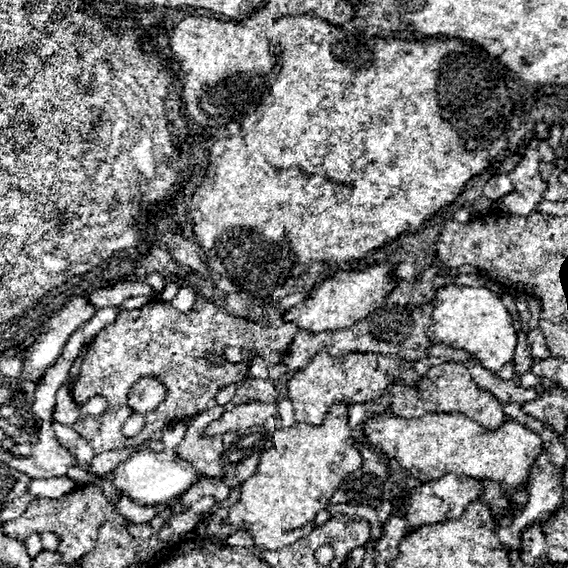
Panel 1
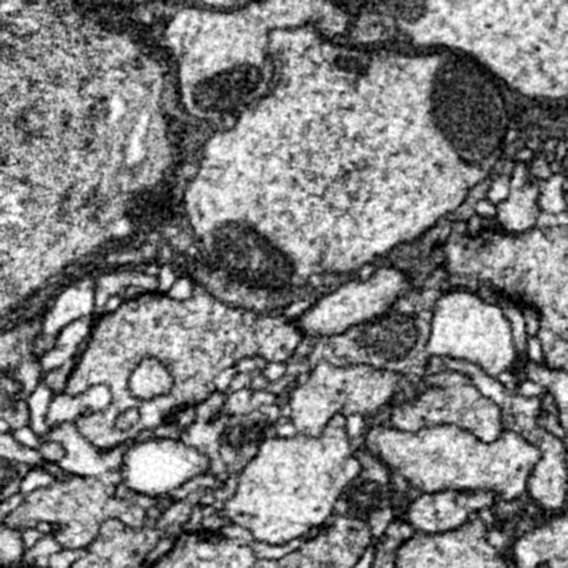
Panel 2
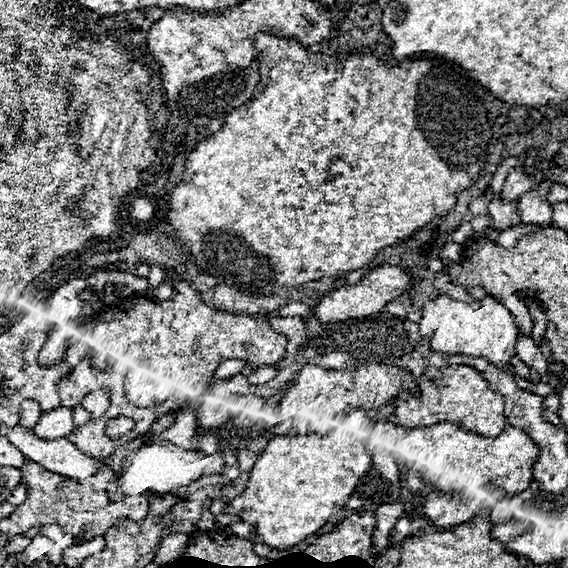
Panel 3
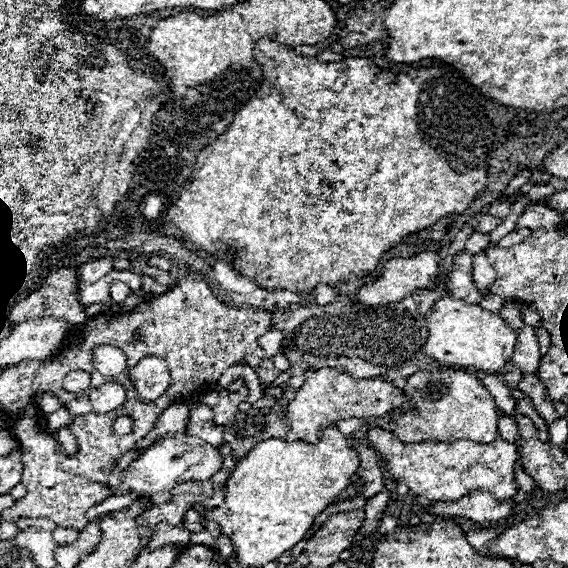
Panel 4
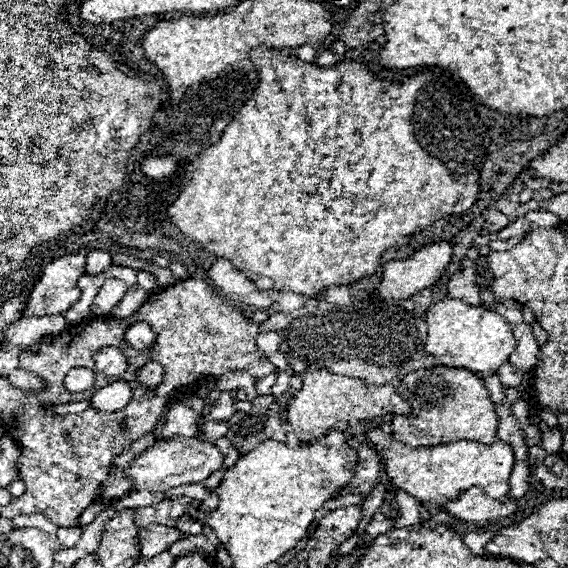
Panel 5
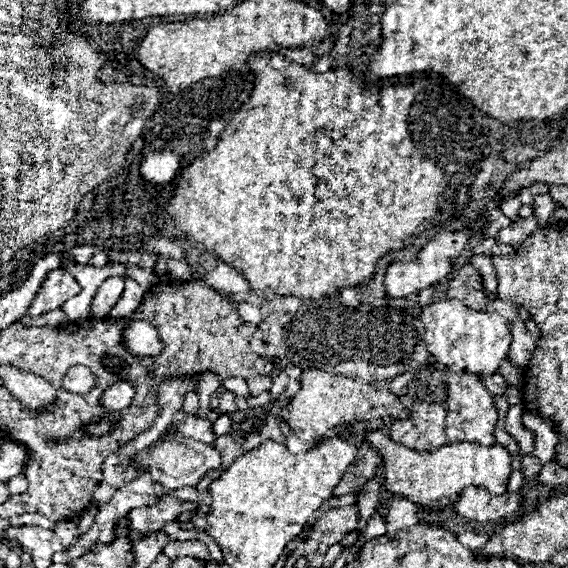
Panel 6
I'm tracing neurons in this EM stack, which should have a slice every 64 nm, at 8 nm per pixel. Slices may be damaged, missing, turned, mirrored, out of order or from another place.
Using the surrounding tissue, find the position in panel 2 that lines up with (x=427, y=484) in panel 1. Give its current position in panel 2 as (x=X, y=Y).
(x=428, y=493)

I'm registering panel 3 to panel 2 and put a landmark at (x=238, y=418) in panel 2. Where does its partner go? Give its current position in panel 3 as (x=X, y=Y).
(x=234, y=423)

